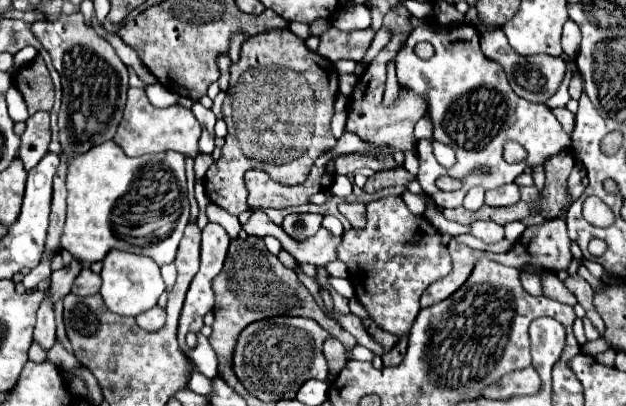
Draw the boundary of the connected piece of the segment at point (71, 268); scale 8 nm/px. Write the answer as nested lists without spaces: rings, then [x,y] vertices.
[[[72,259],[72,263],[66,267],[66,269],[60,269],[60,271],[56,271],[54,275],[52,275],[52,287],[50,287],[50,291],[52,291],[52,301],[56,303],[60,297],[64,297],[64,295],[68,295],[70,293],[70,289],[72,289],[72,283],[74,283],[74,279],[78,277],[78,273],[82,271],[82,263],[78,263],[76,259]]]

